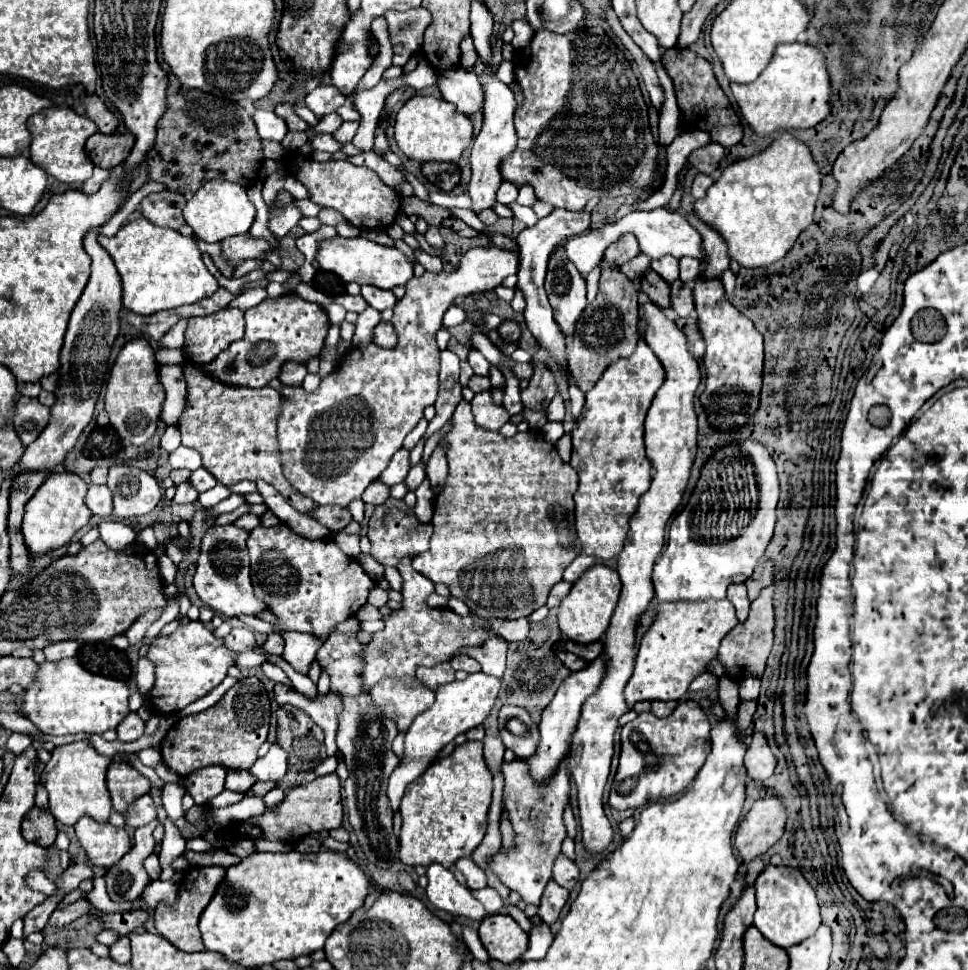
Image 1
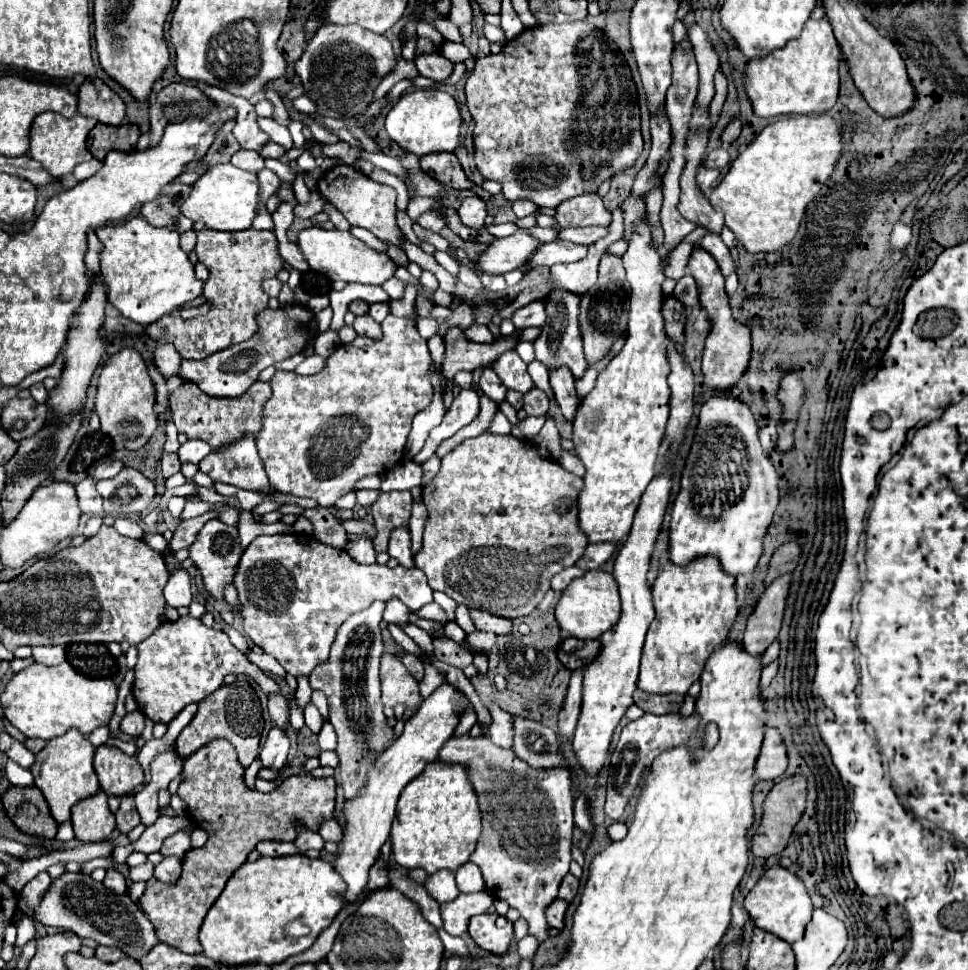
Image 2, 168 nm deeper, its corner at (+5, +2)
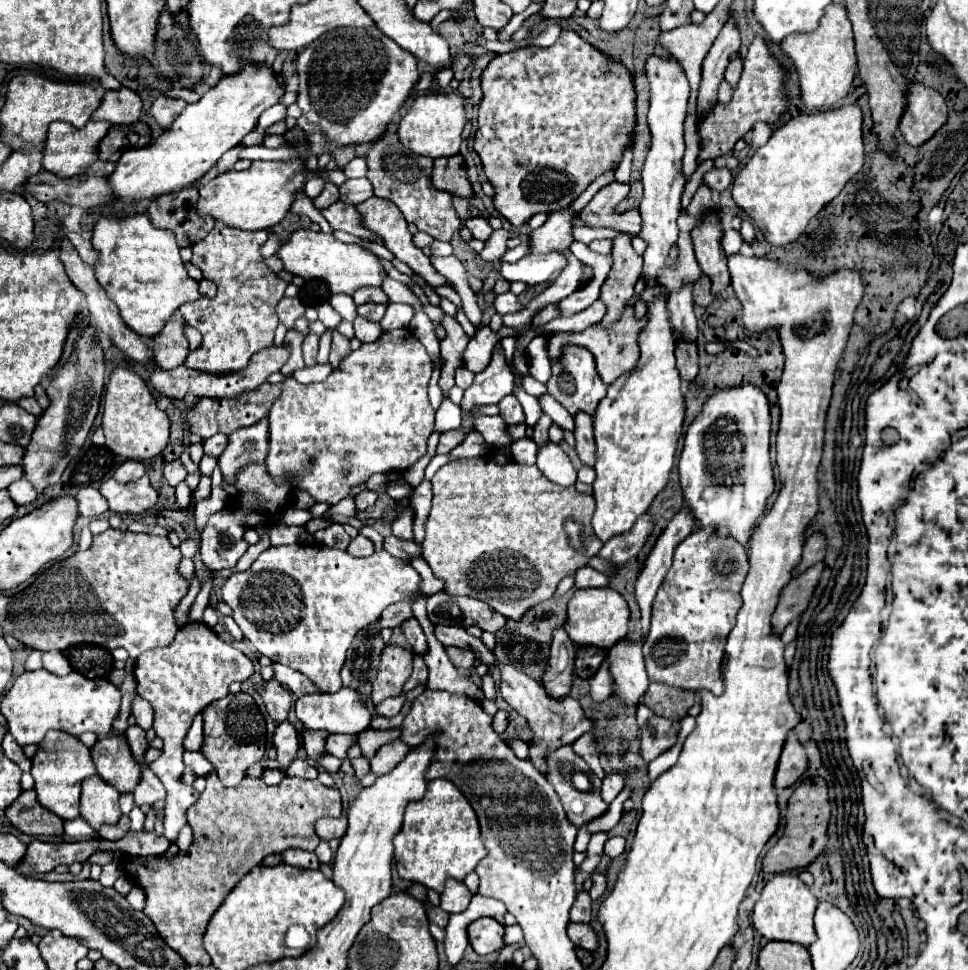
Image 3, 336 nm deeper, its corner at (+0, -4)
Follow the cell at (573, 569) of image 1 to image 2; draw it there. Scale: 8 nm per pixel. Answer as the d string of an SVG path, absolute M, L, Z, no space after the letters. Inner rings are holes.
M596 543L596 545L588 545L584 555L576 561L576 567L580 567L582 571L590 571L590 569L598 569L602 567L612 553L616 551L616 545L608 545L608 543Z

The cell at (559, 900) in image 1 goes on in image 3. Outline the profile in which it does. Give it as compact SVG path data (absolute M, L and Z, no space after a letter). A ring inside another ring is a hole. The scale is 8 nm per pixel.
M569 923L569 929L567 929L571 941L581 947L581 949L587 949L591 953L595 953L599 949L599 941L597 941L597 935L595 931L591 929L591 925L583 925L583 923Z

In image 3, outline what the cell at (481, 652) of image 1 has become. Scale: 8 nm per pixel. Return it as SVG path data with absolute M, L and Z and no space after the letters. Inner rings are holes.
M415 655L415 665L413 665L413 673L411 673L411 677L407 679L403 693L407 693L407 691L411 691L413 687L417 687L417 685L425 683L425 681L427 681L427 675L429 675L429 669L427 669L427 665L423 663L423 659L421 659L419 655Z

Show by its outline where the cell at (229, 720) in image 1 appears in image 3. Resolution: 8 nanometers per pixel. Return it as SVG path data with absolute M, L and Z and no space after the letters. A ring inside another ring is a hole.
M229 693L225 699L213 701L213 705L209 705L203 711L203 721L205 721L205 743L201 753L211 761L219 779L226 787L241 783L245 769L261 761L267 751L265 721L253 697L249 693L235 693L235 695Z

